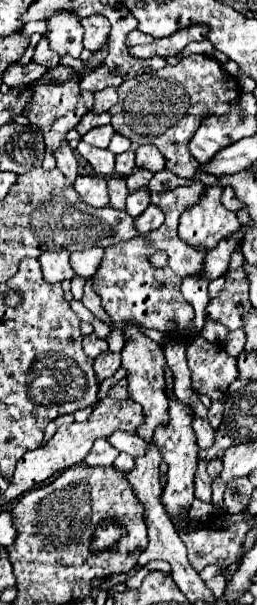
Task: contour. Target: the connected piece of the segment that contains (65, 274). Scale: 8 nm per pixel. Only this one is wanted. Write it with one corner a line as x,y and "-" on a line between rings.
61,250
61,252
43,252
39,256
45,282
53,284
53,282
71,280
75,276
75,272
69,266
69,254
71,254
69,250

